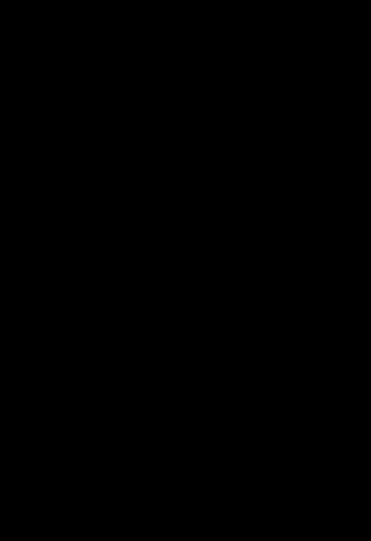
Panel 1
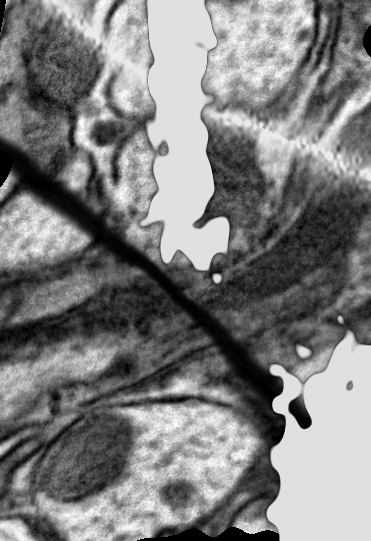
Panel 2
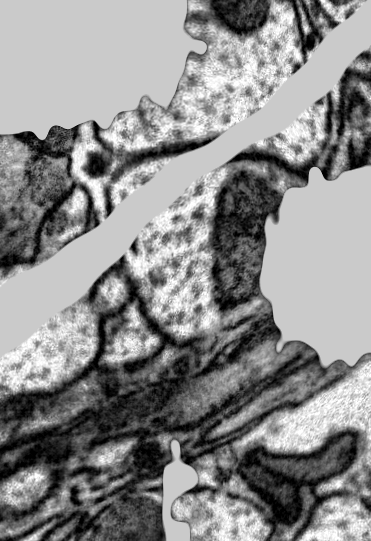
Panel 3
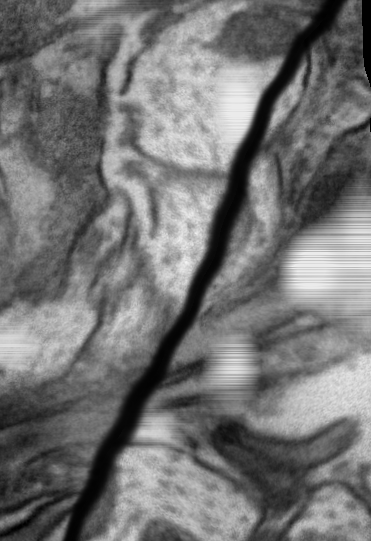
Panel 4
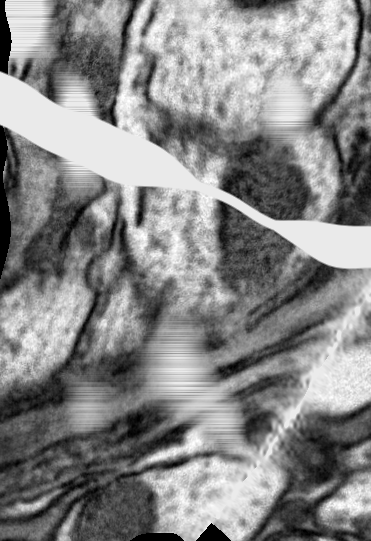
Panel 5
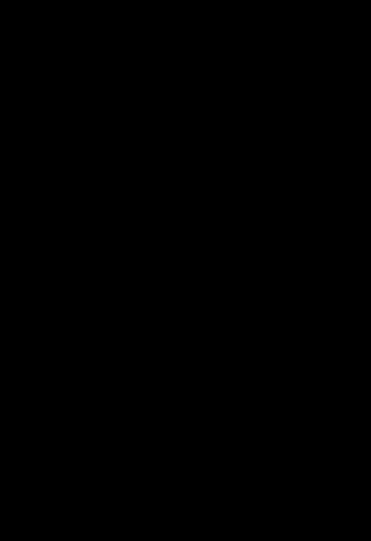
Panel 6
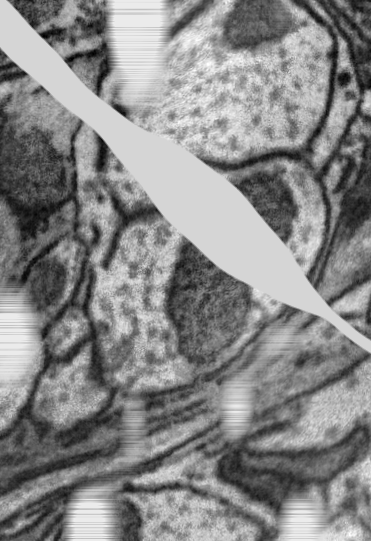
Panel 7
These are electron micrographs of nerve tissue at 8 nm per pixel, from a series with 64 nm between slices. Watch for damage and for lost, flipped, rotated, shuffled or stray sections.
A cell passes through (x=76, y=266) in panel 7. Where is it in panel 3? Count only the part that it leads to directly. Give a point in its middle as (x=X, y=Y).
(x=67, y=221)

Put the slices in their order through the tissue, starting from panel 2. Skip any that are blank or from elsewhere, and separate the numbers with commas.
2, 3, 4, 5, 7

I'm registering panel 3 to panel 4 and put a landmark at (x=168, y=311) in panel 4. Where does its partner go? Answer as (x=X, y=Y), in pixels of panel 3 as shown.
(x=164, y=342)

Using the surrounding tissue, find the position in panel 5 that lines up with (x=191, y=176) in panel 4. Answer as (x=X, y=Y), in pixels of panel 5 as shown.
(x=183, y=121)

